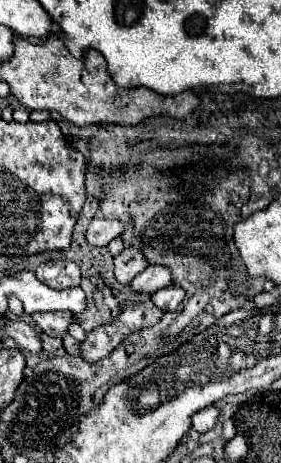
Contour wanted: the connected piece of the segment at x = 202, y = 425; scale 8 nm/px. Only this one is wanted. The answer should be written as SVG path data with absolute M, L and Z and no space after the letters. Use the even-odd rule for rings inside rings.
M210 405L210 407L204 407L200 411L196 411L192 415L192 427L198 431L198 433L206 433L210 431L216 421L218 421L218 415L220 415L220 409L216 405Z

